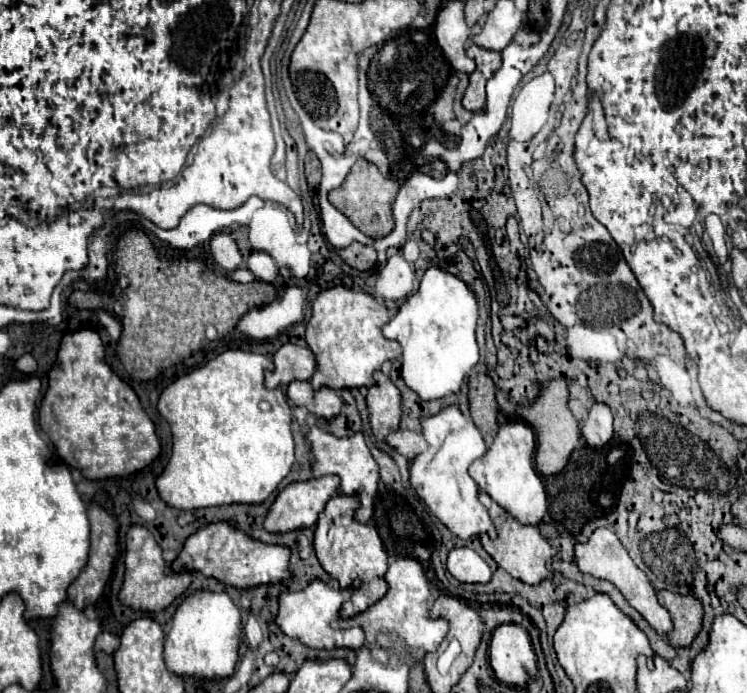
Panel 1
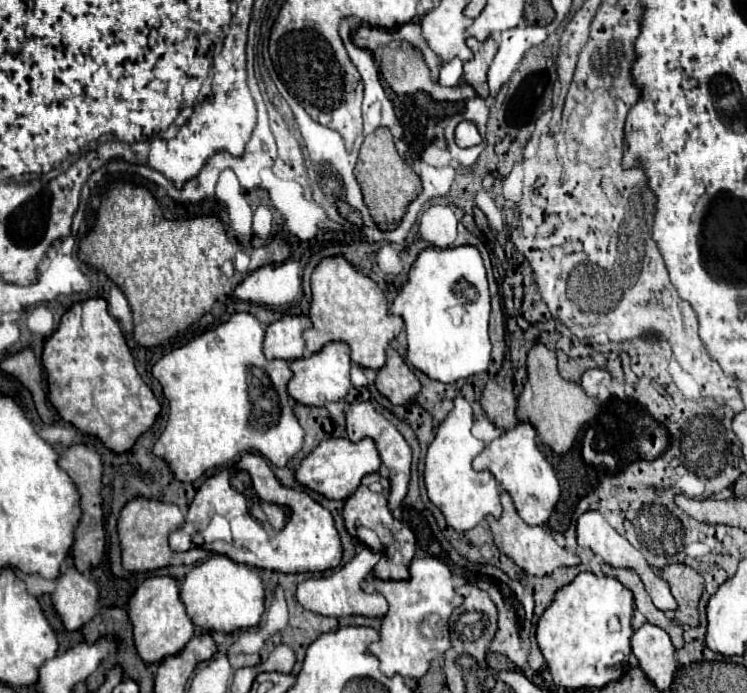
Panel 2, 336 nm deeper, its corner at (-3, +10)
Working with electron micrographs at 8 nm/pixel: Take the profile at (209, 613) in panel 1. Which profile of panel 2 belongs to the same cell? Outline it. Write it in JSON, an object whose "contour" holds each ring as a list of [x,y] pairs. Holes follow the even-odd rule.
{"contour":[[[212,555],[208,561],[198,563],[184,579],[180,597],[196,627],[206,631],[232,633],[236,629],[256,627],[264,613],[266,587],[258,569],[236,563],[228,555]]]}

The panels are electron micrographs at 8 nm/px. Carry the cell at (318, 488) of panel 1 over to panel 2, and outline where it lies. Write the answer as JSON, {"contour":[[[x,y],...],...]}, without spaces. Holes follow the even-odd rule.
{"contour":[[[330,437],[330,439],[324,439],[302,463],[300,467],[296,469],[296,479],[310,487],[312,491],[324,495],[326,499],[346,499],[350,497],[364,475],[370,475],[370,473],[376,473],[380,469],[382,461],[380,461],[380,455],[378,455],[378,449],[376,449],[376,443],[374,439],[370,437],[364,437],[360,441],[350,441],[346,437]]]}

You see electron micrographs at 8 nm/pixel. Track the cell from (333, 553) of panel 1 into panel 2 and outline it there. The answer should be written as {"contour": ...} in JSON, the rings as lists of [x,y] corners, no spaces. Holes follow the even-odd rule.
{"contour":[[[378,473],[366,475],[360,487],[346,499],[344,503],[344,523],[350,535],[356,535],[358,527],[370,527],[378,533],[382,541],[382,561],[374,567],[374,575],[378,579],[406,579],[410,577],[408,567],[416,553],[416,537],[412,529],[406,529],[398,519],[392,517],[388,509],[388,495],[390,495],[390,481]]]}

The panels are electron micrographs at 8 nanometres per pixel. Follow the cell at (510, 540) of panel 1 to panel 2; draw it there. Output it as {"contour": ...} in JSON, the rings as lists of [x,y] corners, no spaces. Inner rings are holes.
{"contour":[[[502,491],[500,493],[500,499],[502,499],[502,517],[496,519],[492,525],[490,525],[490,531],[492,531],[492,537],[494,537],[494,543],[498,545],[498,549],[508,555],[518,567],[522,567],[526,573],[530,575],[550,575],[556,567],[562,567],[562,565],[578,565],[578,557],[574,553],[570,553],[568,549],[560,547],[554,537],[540,525],[526,525],[520,515],[516,513],[516,507],[512,503],[512,497]]]}

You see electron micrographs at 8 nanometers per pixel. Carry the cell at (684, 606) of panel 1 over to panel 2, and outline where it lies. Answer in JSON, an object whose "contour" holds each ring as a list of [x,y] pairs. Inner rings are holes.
{"contour":[[[676,563],[676,565],[666,565],[666,569],[660,571],[662,579],[670,585],[674,599],[678,601],[676,609],[676,621],[686,623],[690,627],[700,625],[698,617],[698,601],[704,591],[704,579],[698,571],[694,571],[688,565]]]}

